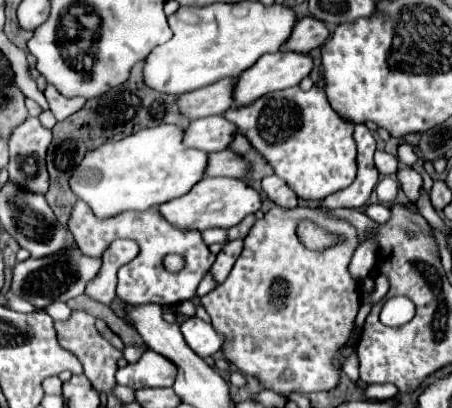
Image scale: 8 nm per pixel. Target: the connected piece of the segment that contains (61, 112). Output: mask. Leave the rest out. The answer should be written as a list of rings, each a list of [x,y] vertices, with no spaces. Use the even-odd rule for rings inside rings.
[[[47,84],[47,88],[45,88],[43,94],[45,94],[45,98],[47,98],[49,110],[53,112],[53,116],[55,116],[57,120],[65,120],[67,116],[71,116],[71,114],[75,114],[77,110],[81,110],[83,104],[85,104],[85,98],[81,98],[81,96],[77,96],[77,98],[61,96],[61,92],[53,88],[53,84]]]

